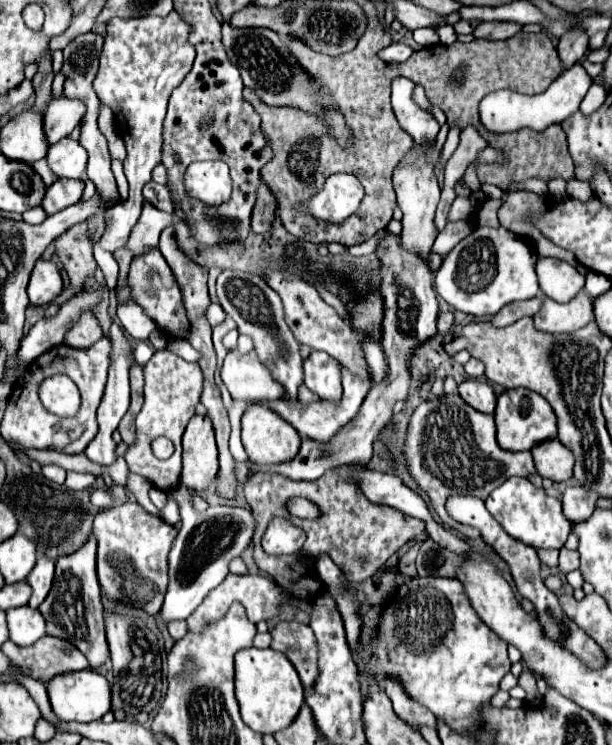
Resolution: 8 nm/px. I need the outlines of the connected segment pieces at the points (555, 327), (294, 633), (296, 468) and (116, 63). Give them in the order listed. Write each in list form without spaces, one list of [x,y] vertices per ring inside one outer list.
[[[579,291],[569,303],[545,299],[543,309],[533,317],[535,329],[543,333],[573,333],[593,321],[593,303],[585,291]]]
[[[282,621],[271,631],[271,637],[273,637],[271,649],[285,653],[287,659],[291,659],[291,663],[295,665],[303,687],[313,689],[311,685],[315,685],[315,679],[319,675],[317,667],[319,655],[317,639],[311,627],[295,621]]]
[[[385,229],[385,237],[379,241],[375,255],[379,257],[379,293],[383,297],[383,329],[381,329],[381,347],[389,365],[389,375],[383,383],[375,383],[367,393],[359,413],[353,421],[349,421],[331,441],[311,441],[303,439],[303,445],[297,457],[289,463],[259,467],[251,465],[253,471],[273,471],[281,473],[289,479],[319,479],[327,469],[349,465],[349,463],[369,463],[373,453],[373,441],[379,431],[391,421],[393,405],[397,399],[407,397],[409,389],[409,373],[407,373],[407,353],[411,353],[411,345],[419,345],[419,341],[427,341],[437,331],[437,295],[433,291],[433,277],[429,263],[419,255],[407,251],[401,245],[401,237],[393,235]]]
[[[171,11],[167,17],[115,17],[107,23],[103,57],[93,87],[101,103],[115,113],[117,133],[123,137],[127,147],[127,159],[123,161],[123,167],[129,181],[129,199],[105,213],[105,233],[101,237],[101,247],[105,251],[113,253],[125,247],[129,233],[141,215],[141,189],[147,181],[151,181],[153,167],[161,163],[163,119],[167,113],[167,101],[193,65],[189,33],[189,23],[185,23],[177,11]]]

